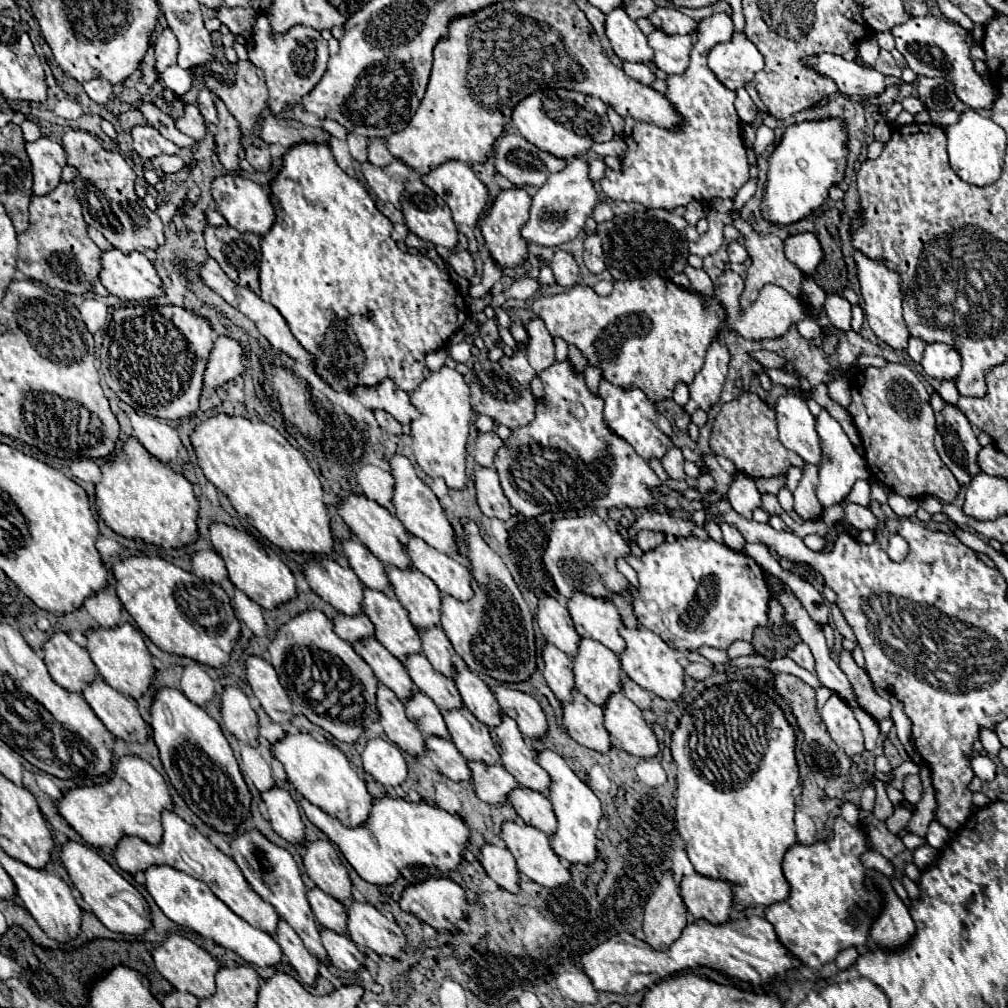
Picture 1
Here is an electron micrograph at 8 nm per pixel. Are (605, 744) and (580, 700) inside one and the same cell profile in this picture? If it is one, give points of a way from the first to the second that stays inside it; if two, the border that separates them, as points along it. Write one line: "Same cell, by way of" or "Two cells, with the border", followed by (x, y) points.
Same cell, by way of (600, 741)

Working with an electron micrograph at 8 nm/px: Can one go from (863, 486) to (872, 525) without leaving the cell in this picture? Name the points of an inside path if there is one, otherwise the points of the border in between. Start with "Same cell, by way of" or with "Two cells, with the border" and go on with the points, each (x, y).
Two cells, with the border (842, 504), (848, 502), (856, 503), (857, 505), (862, 505), (863, 507), (869, 508)

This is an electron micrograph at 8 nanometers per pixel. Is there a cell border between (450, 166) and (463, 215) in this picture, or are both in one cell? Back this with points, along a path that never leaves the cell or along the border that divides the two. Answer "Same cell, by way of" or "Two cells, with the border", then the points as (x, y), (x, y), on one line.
Same cell, by way of (448, 178), (464, 199)

